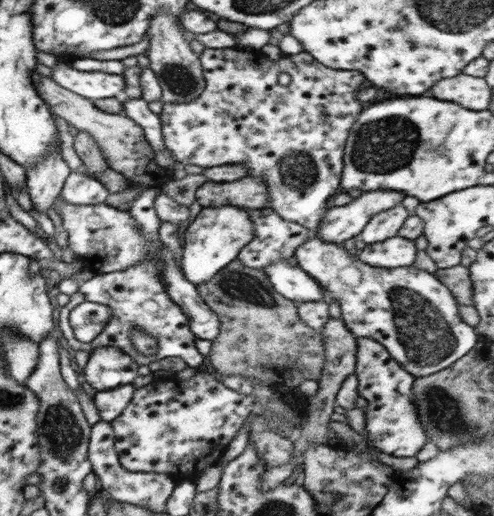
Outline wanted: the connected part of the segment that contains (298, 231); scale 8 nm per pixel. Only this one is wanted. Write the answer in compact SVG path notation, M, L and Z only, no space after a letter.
M273 208L250 210L255 226L255 237L239 252L238 258L243 265L253 269L269 267L278 259L285 259L294 255L297 246L303 245L305 240L313 237L310 231L292 221L285 221Z

